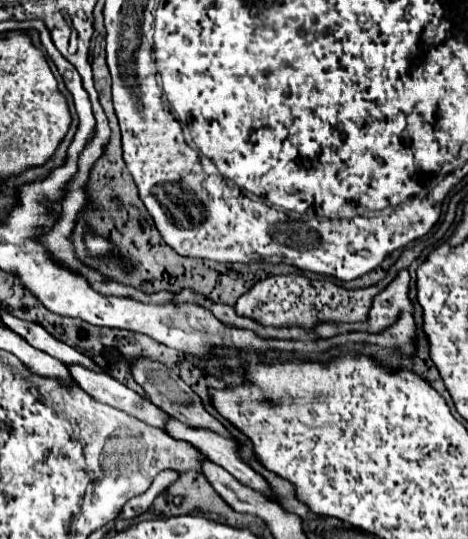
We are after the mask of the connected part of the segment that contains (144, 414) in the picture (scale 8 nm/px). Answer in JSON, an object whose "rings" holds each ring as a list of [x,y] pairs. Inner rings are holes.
{"rings":[[[71,365],[69,371],[77,385],[81,385],[81,389],[85,389],[85,393],[89,393],[95,401],[105,401],[115,409],[125,409],[125,413],[133,413],[133,417],[145,421],[147,425],[165,425],[165,413],[159,407],[155,407],[147,397],[109,377],[107,373],[95,373],[81,365]]]}

